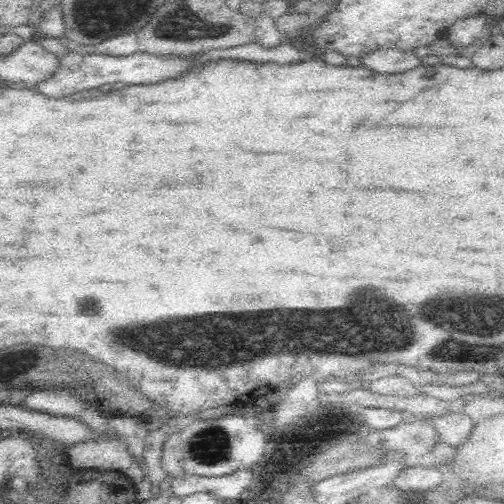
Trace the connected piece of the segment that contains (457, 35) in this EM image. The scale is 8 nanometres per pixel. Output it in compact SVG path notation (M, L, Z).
M478 13L472 16L458 18L449 26L449 42L458 48L474 42L476 38L488 34L490 20L486 14Z

